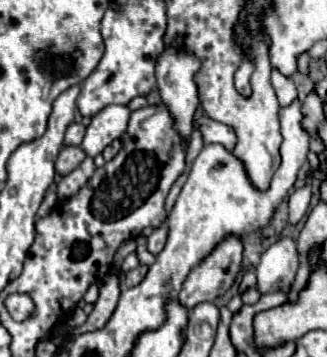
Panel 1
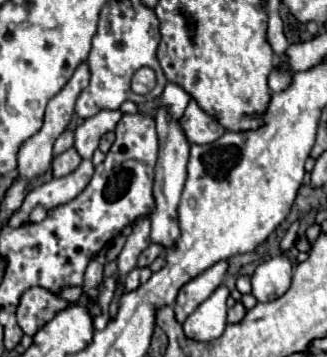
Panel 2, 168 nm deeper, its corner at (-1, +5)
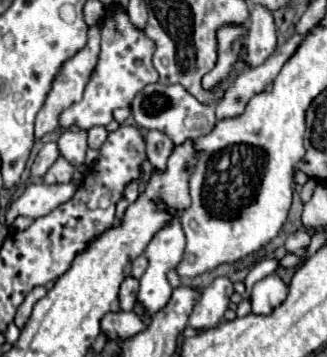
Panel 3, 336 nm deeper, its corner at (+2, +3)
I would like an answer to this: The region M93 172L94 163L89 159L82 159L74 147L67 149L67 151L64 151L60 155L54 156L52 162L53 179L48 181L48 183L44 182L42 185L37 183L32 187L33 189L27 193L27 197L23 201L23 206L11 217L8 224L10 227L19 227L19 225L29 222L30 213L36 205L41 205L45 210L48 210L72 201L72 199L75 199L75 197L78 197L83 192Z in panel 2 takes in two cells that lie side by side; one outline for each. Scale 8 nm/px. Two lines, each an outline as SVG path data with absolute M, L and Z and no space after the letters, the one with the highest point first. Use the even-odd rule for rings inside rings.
M74 147L67 149L60 155L56 155L52 162L52 175L53 178L63 177L64 175L69 175L77 169L78 165L81 163L81 156L76 152Z
M82 159L77 169L69 175L53 178L42 185L37 183L27 193L23 206L11 217L8 224L10 227L19 227L19 225L29 222L30 213L36 205L41 205L48 210L72 201L83 192L93 172L94 163L89 159Z

